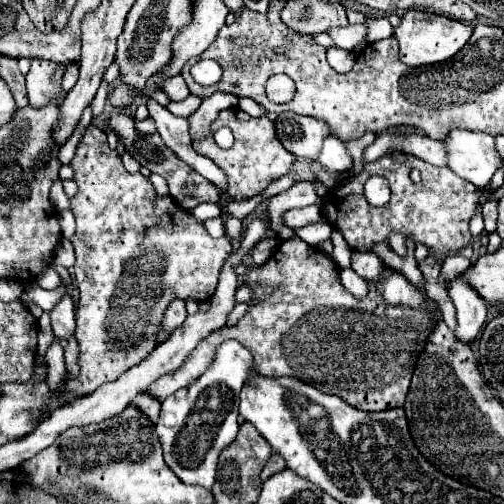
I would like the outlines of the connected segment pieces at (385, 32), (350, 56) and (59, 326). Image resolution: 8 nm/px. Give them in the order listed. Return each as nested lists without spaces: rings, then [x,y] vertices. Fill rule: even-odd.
[[[367,20],[367,24],[371,26],[369,30],[369,42],[375,42],[375,40],[381,40],[381,38],[389,38],[393,32],[391,32],[391,24],[389,20]]]
[[[329,48],[327,50],[327,60],[337,72],[349,72],[355,64],[355,54],[341,50],[341,48]]]
[[[65,296],[55,310],[49,312],[53,332],[59,340],[69,340],[75,334],[75,306],[69,296]]]

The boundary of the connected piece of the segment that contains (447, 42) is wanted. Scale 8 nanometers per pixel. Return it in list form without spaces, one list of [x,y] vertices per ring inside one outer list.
[[[409,10],[403,14],[401,24],[395,30],[395,38],[399,42],[399,60],[403,60],[407,66],[423,66],[423,64],[437,64],[449,60],[467,44],[471,34],[473,34],[473,26],[467,26],[463,22],[439,14]]]

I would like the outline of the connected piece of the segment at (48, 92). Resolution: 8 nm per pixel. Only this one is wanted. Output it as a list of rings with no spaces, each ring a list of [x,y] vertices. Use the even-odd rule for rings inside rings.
[[[31,60],[31,70],[27,74],[27,96],[29,104],[35,108],[47,106],[47,102],[55,102],[59,98],[59,104],[65,100],[65,90],[61,88],[61,76],[63,66],[49,62],[49,60]]]

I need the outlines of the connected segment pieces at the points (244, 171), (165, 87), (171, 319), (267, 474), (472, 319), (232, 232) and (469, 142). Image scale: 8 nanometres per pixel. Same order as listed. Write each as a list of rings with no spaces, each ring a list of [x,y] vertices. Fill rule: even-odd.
[[[239,108],[223,110],[211,126],[211,134],[201,142],[193,142],[193,148],[195,148],[195,152],[211,158],[227,174],[229,196],[233,200],[247,200],[247,198],[257,196],[263,188],[267,188],[267,184],[271,184],[273,180],[287,174],[295,160],[295,156],[291,152],[287,152],[283,148],[283,144],[279,142],[277,134],[275,134],[275,124],[267,116],[251,118],[249,114],[245,114]],[[221,126],[231,128],[233,136],[235,136],[235,144],[229,150],[221,150],[213,140],[213,132],[219,130]]]
[[[181,76],[169,78],[161,84],[161,90],[169,96],[169,100],[185,100],[189,96],[189,88]]]
[[[173,300],[171,306],[169,306],[167,312],[165,312],[165,320],[163,320],[163,330],[161,330],[161,334],[159,334],[159,342],[167,340],[169,334],[171,334],[177,326],[181,326],[181,324],[185,322],[185,318],[187,318],[185,302],[183,302],[183,300]]]
[[[273,452],[273,456],[269,458],[269,462],[267,462],[267,466],[263,468],[263,472],[261,472],[261,480],[265,482],[267,478],[271,478],[273,474],[277,474],[277,472],[281,472],[285,468],[285,460],[283,460],[283,456],[279,456],[277,452]]]
[[[453,278],[447,284],[449,298],[453,300],[457,308],[457,328],[455,328],[455,338],[463,344],[475,342],[479,336],[485,316],[487,316],[487,306],[479,298],[479,294],[463,280],[463,278]]]
[[[223,216],[223,220],[225,220],[225,228],[227,228],[227,236],[229,238],[235,238],[235,240],[241,240],[241,236],[243,236],[243,226],[241,226],[241,220],[237,220],[237,218],[233,218],[233,216]]]
[[[451,130],[443,144],[447,152],[447,168],[479,188],[487,186],[495,170],[501,166],[501,156],[495,150],[491,134]]]

